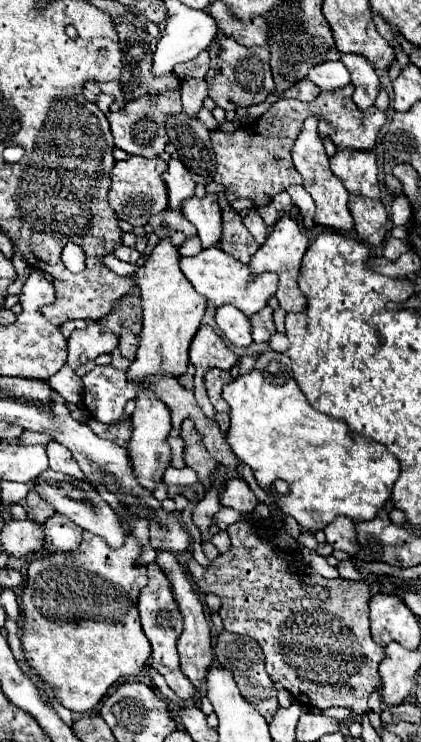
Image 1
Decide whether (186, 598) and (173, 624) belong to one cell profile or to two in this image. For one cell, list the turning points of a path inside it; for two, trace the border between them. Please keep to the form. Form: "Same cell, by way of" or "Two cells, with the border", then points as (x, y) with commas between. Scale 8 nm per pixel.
Two cells, with the border (156, 562), (161, 565), (163, 572), (169, 577), (175, 600), (183, 615), (184, 630), (178, 639), (176, 647), (179, 651), (181, 670), (198, 693)

